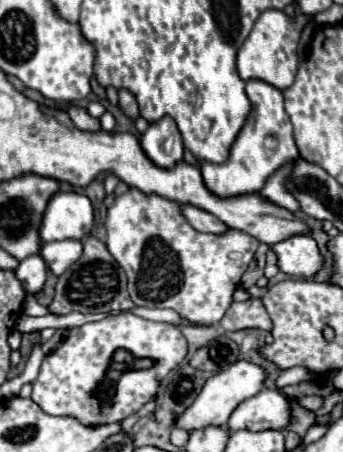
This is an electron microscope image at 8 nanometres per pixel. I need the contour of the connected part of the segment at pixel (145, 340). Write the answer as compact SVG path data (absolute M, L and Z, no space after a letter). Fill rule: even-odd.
M132 312L110 314L98 322L86 322L78 328L70 328L62 346L44 358L38 378L32 382L34 390L32 390L30 398L46 414L76 418L80 424L84 424L88 428L116 424L116 422L122 422L124 418L136 414L144 404L148 404L156 396L158 384L172 368L176 368L184 360L186 350L188 350L188 342L174 324L150 322ZM144 358L152 360L152 366L136 368L136 362L144 360Z

